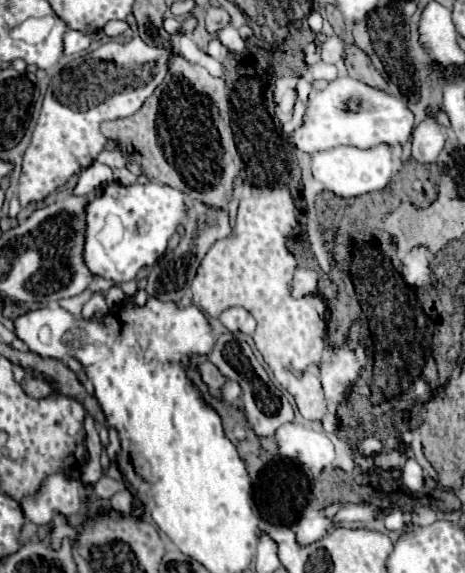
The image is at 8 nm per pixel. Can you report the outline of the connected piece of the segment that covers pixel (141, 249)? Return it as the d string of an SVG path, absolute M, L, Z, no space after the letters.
M107 183L103 195L89 203L87 223L89 235L85 243L85 261L93 275L123 283L135 279L141 267L153 265L167 249L169 237L175 233L181 215L185 213L185 195L157 183L123 187Z

